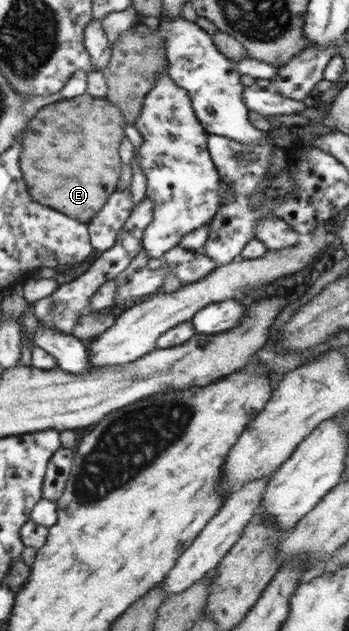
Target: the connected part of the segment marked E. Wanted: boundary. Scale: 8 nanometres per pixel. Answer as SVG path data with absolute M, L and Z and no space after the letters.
M134 27L128 30L112 47L112 58L104 74L108 80L108 97L96 98L86 93L73 99L45 106L28 124L27 136L20 163L28 191L32 198L47 207L89 224L91 219L108 203L121 184L123 171L121 145L127 124L135 124L149 92L157 86L157 79L169 74L168 51L165 37L156 32L142 32Z

